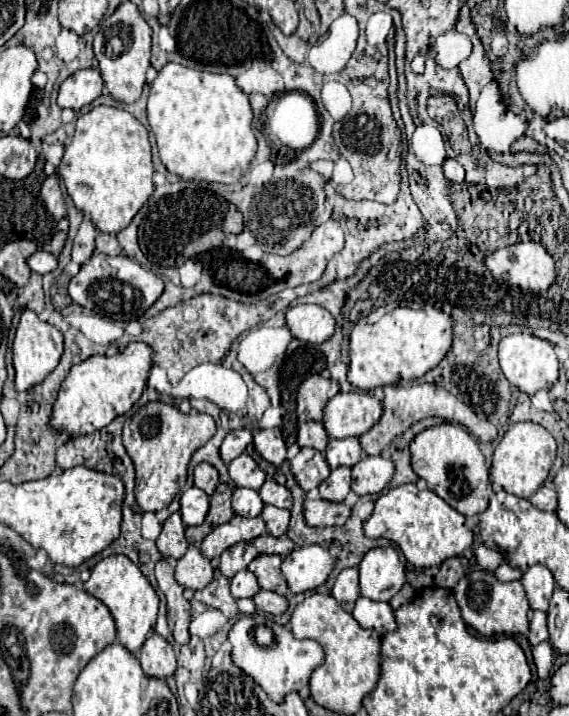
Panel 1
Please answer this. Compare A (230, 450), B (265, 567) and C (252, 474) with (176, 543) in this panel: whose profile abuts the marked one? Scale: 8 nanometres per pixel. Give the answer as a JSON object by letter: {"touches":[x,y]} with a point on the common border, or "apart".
{"A":"apart","B":"apart","C":"apart"}

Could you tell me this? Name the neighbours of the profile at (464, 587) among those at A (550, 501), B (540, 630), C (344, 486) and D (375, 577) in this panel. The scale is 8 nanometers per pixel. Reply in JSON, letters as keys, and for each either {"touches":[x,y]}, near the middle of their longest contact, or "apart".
{"A":"apart","B":{"touches":[529,623]},"C":"apart","D":"apart"}

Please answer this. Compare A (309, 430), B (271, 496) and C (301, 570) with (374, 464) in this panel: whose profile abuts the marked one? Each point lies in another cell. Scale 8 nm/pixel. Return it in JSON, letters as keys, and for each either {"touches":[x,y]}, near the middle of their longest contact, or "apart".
{"A":"apart","B":"apart","C":"apart"}

